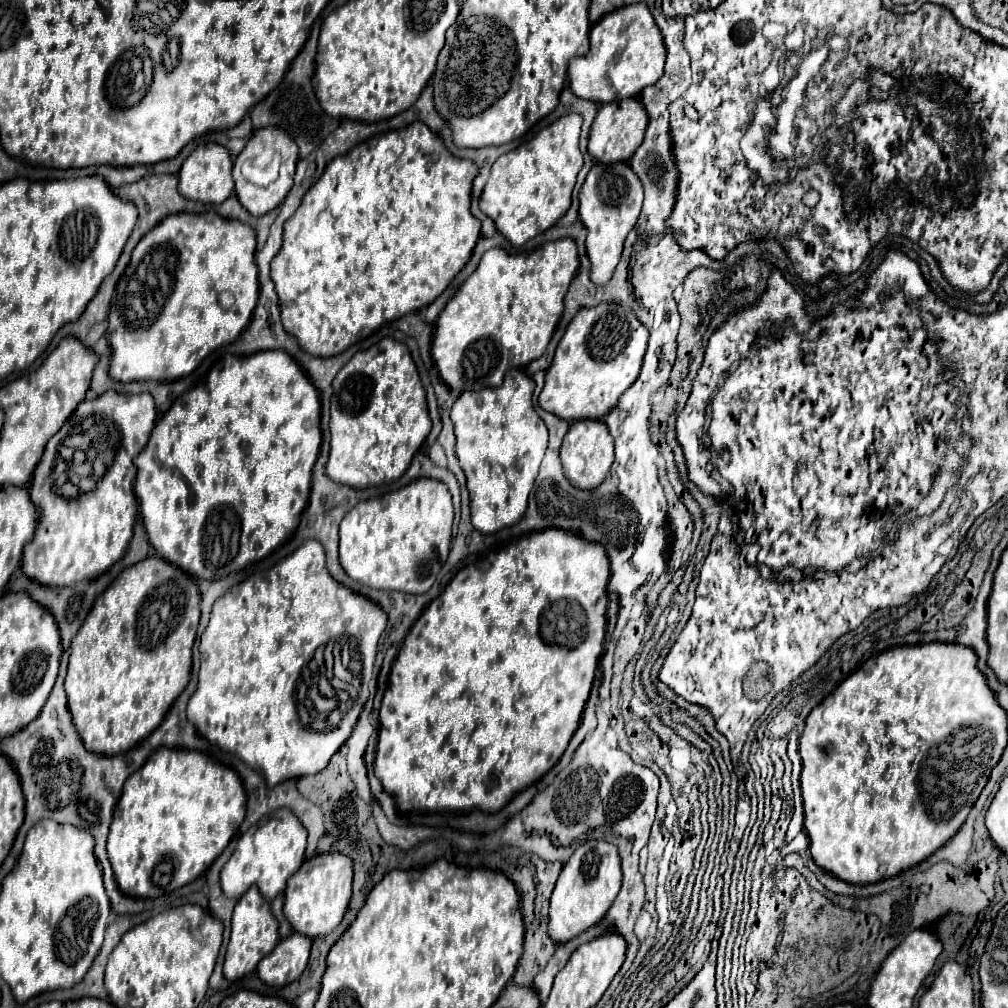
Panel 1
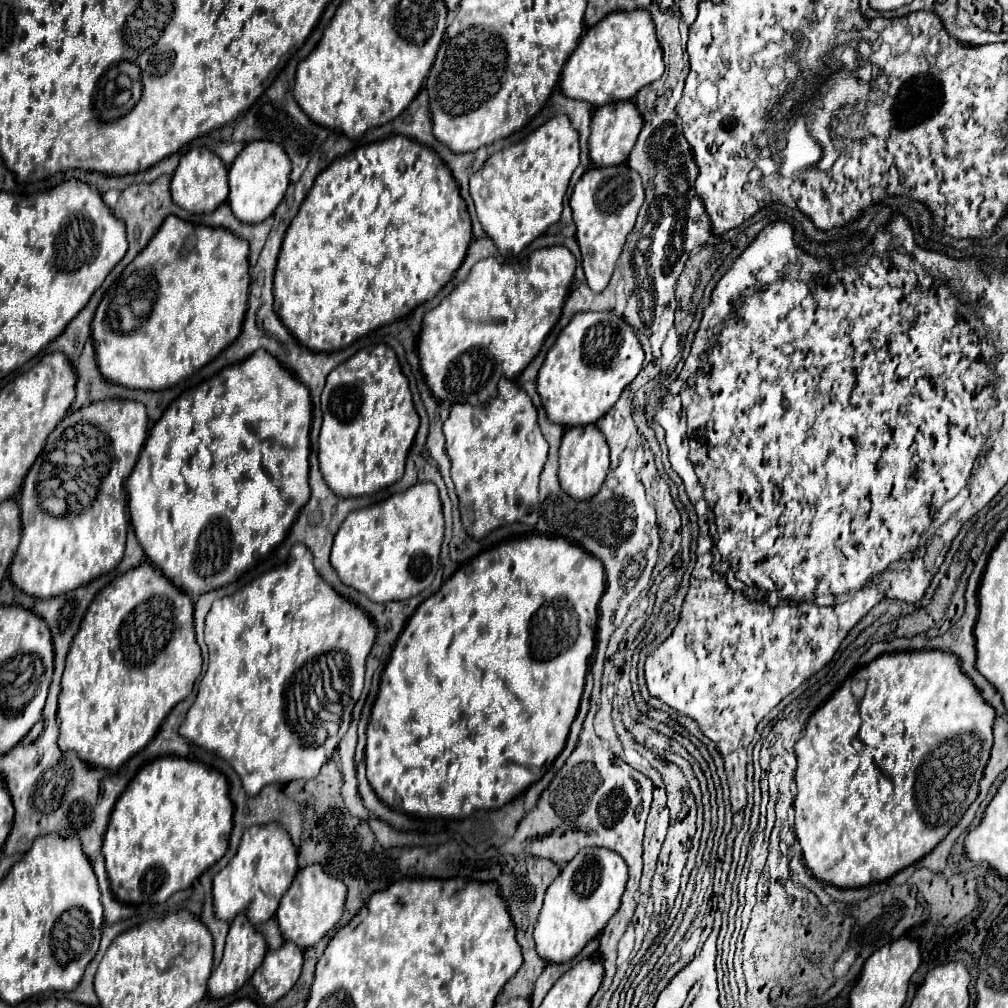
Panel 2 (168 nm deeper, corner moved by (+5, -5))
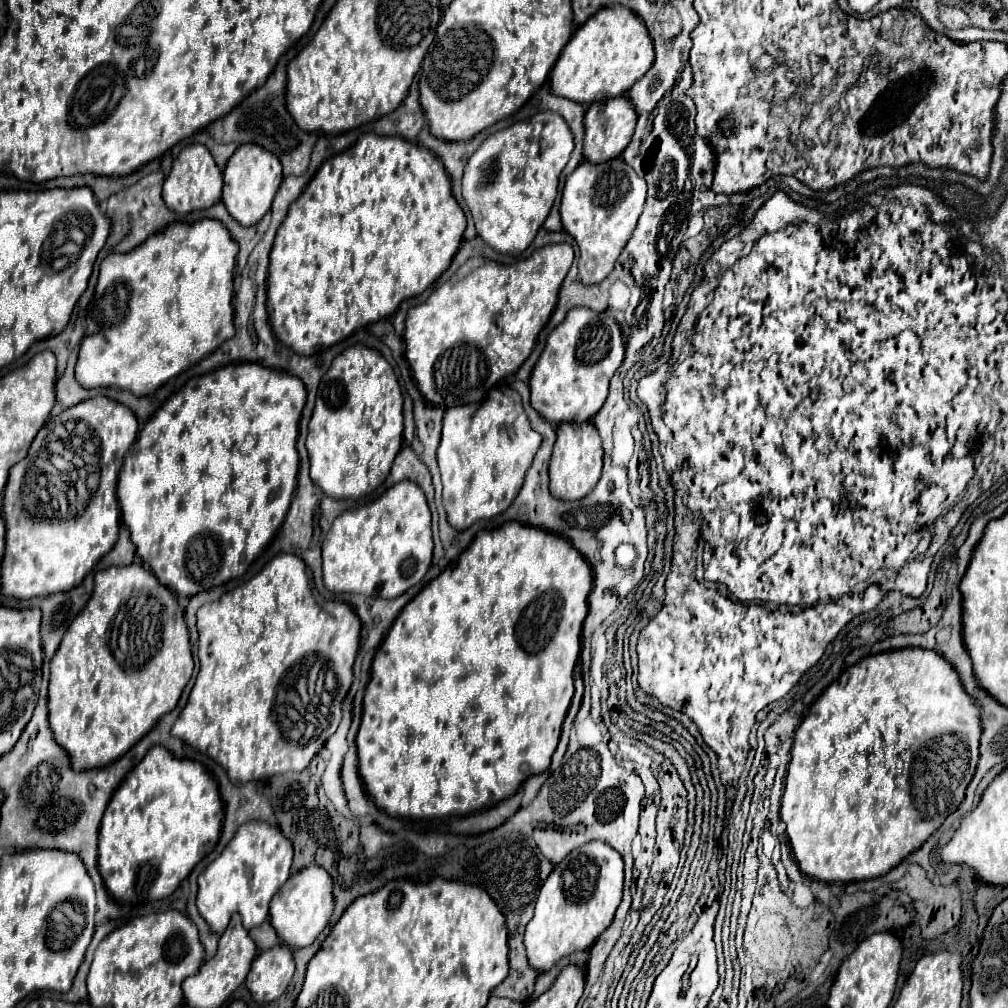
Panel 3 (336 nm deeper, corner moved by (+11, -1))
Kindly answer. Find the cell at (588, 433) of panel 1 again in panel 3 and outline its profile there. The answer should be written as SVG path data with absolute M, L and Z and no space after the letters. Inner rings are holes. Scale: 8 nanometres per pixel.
M591 422L585 424L559 424L557 442L553 446L549 462L549 488L551 494L559 500L579 500L589 494L599 478L603 468L603 446L597 428Z

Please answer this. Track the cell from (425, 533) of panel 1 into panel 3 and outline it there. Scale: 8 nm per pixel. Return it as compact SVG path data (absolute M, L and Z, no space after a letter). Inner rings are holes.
M403 480L389 488L379 500L361 506L357 510L343 512L333 528L325 536L323 548L323 584L331 592L353 592L371 598L397 598L405 594L411 586L421 582L425 576L433 554L433 538L431 538L431 510L427 506L425 494L411 480Z

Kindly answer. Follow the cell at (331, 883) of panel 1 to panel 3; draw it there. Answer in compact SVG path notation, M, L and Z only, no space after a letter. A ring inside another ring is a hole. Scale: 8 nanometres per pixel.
M309 866L293 874L285 886L273 896L269 908L269 922L277 936L291 948L305 948L317 940L321 930L329 924L333 914L331 876L321 866Z

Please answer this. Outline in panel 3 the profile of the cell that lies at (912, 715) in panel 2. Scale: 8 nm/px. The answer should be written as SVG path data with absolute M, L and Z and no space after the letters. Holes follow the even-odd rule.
M903 648L893 652L881 652L875 656L865 656L853 666L849 666L809 708L809 714L795 730L795 742L791 748L789 774L785 776L785 788L781 798L781 820L787 826L787 838L791 844L791 852L803 874L823 880L823 882L857 882L869 880L887 874L895 868L903 858L907 858L913 850L921 848L921 844L943 824L943 820L957 810L961 800L965 798L965 788L971 782L979 758L979 706L975 700L961 688L957 680L957 672L953 666L933 650L925 648Z

